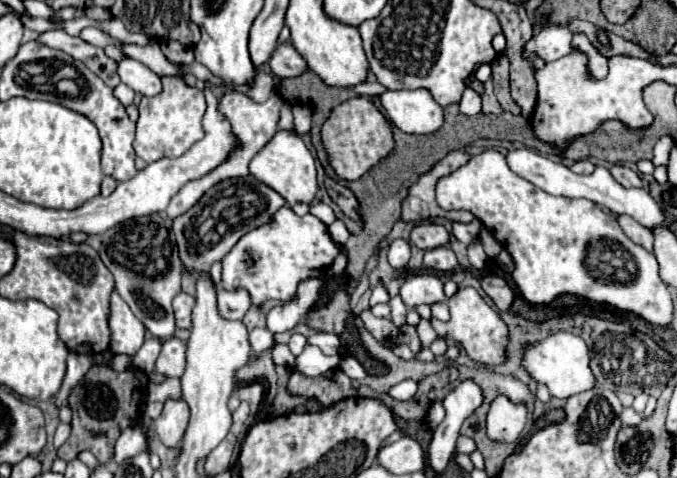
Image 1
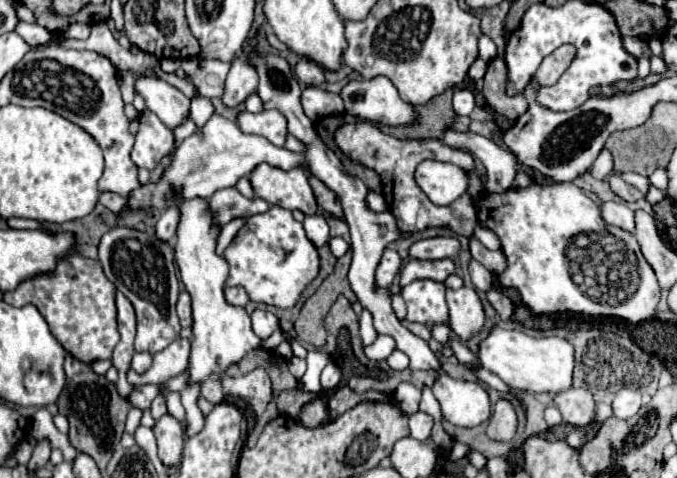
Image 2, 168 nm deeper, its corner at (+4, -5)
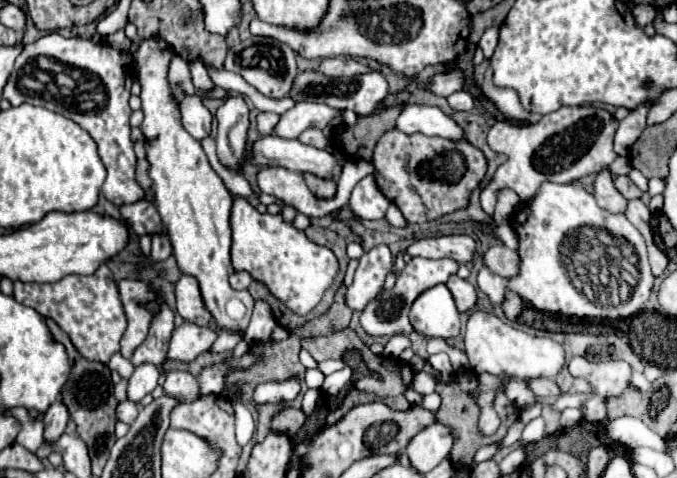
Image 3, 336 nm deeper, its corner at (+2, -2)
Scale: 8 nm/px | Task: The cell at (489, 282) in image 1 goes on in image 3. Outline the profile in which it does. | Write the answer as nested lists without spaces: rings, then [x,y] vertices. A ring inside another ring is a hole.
[[[507,292],[501,308],[503,308],[503,312],[505,312],[505,316],[509,320],[515,320],[521,314],[521,310],[523,310],[523,300],[515,292]]]

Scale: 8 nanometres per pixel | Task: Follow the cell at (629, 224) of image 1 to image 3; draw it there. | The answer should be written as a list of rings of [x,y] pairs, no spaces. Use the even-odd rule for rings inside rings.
[[[603,168],[599,174],[597,174],[597,180],[595,180],[595,198],[597,198],[597,204],[611,212],[611,214],[625,214],[627,210],[627,200],[623,198],[623,194],[613,186],[613,178],[611,178],[611,172],[607,168]]]

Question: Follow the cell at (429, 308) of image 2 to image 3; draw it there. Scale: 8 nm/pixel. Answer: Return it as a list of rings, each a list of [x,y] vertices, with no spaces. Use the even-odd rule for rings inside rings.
[[[445,284],[421,292],[411,306],[409,320],[413,328],[427,338],[451,338],[459,334],[459,312]]]

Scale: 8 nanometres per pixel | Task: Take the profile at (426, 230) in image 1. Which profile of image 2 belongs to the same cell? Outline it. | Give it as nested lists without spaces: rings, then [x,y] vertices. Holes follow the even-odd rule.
[[[433,237],[415,241],[409,249],[413,259],[453,259],[461,251],[461,243],[455,237]]]

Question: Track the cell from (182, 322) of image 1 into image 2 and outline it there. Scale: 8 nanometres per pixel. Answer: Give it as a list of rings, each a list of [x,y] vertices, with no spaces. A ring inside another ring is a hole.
[[[181,291],[181,293],[179,293],[177,315],[179,315],[181,327],[191,327],[191,325],[193,325],[193,317],[191,317],[191,297],[189,297],[187,291]]]

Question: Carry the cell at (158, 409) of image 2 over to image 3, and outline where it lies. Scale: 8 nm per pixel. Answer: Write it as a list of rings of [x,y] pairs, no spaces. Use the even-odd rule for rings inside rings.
[[[169,372],[167,380],[163,384],[163,390],[167,396],[171,396],[175,400],[185,400],[185,402],[197,400],[201,396],[199,382],[189,372]]]

